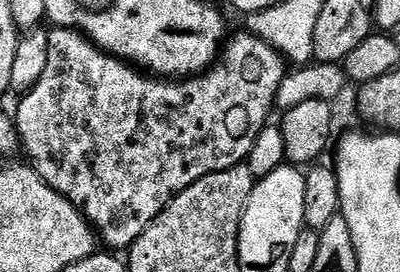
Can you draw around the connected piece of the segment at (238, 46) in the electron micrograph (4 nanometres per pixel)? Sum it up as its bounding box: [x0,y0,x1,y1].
[16,27,288,248]

